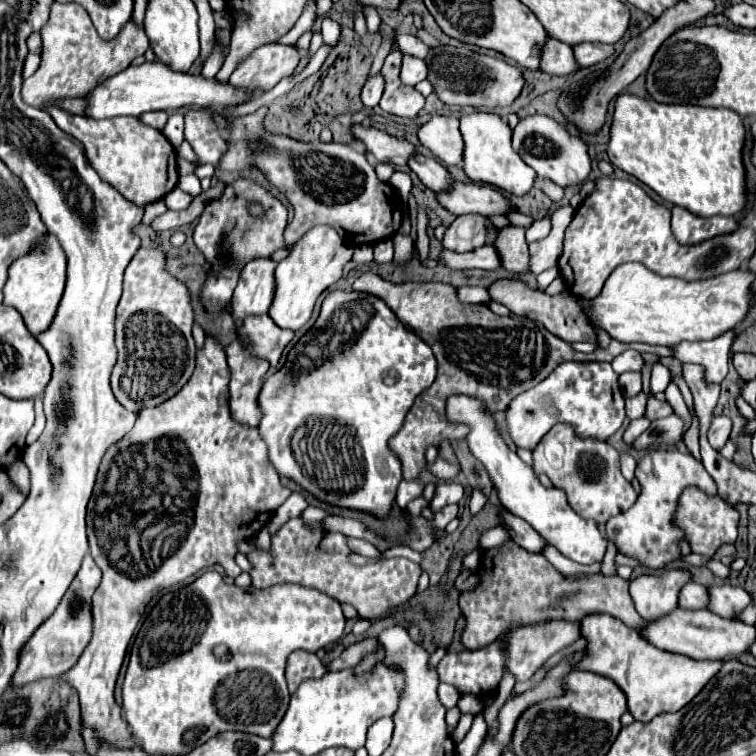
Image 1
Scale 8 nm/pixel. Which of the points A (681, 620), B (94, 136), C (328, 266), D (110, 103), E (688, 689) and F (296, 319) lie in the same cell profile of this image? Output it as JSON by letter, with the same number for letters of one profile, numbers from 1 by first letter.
{"A":1,"B":2,"C":3,"D":4,"E":5,"F":3}

